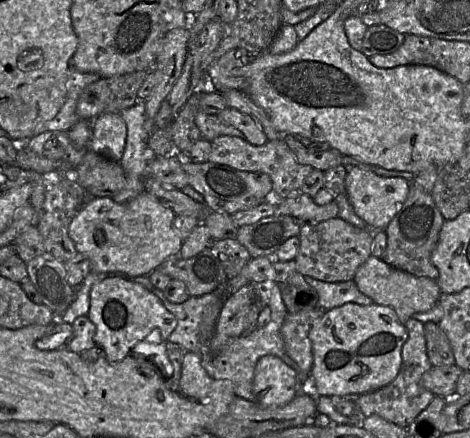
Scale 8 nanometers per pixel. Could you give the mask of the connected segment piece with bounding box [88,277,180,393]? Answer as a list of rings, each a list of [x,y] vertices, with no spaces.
[[[107,277],[91,289],[88,318],[96,325],[96,344],[103,347],[110,362],[119,362],[130,354],[144,357],[167,379],[167,386],[180,393],[180,384],[169,382],[174,371],[167,353],[167,341],[177,326],[177,318],[155,294],[139,283]]]

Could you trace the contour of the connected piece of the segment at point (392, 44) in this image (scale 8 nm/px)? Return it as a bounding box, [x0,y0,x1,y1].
[362,24,404,57]

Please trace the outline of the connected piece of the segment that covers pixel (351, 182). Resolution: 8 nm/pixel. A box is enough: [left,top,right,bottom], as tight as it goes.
[345,166,410,231]

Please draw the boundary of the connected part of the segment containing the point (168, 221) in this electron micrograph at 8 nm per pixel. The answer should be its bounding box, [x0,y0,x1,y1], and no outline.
[69,191,182,277]

